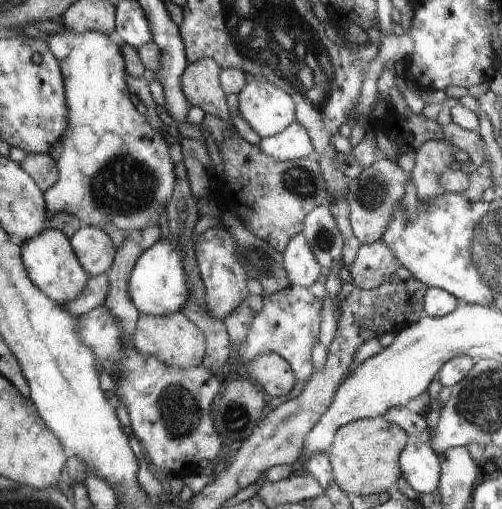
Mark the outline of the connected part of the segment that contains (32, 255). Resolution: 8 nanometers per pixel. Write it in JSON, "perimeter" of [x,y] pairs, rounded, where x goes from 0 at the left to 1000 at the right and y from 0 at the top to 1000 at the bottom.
{"perimeter":[[[92,444],[90,452],[44,485],[50,527],[74,566],[112,591],[116,599],[131,599],[155,587],[179,558],[179,542],[151,505],[145,479],[127,458]]]}

